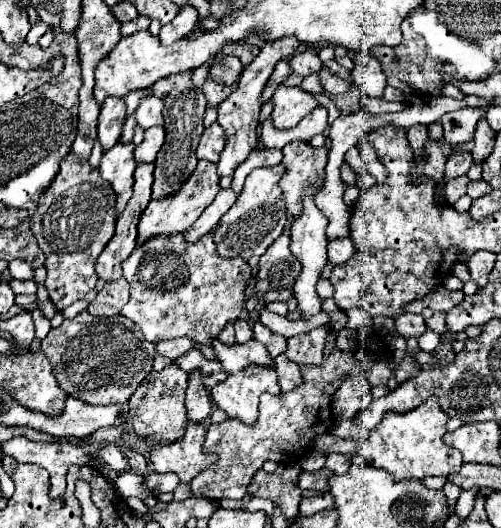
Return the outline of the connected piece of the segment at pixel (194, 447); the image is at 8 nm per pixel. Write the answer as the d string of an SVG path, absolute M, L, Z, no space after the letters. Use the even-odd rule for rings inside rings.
M204 423L186 425L182 439L172 445L154 445L150 451L150 463L156 473L176 473L182 483L190 483L202 469L216 461L214 453L204 453Z

